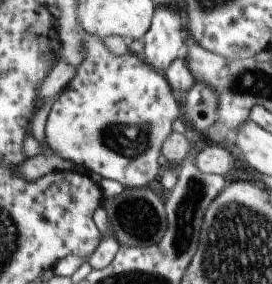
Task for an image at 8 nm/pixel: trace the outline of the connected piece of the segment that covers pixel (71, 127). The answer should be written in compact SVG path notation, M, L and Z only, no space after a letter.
M78 22L75 25L77 25L77 29L75 29L77 35L81 37L79 41L83 41L83 43L81 43L83 61L81 61L81 65L75 70L75 75L69 80L66 89L59 93L58 96L54 97L54 102L45 119L44 143L49 153L53 153L57 158L67 161L75 168L82 168L83 173L95 173L95 175L99 175L101 178L115 180L125 188L141 188L153 180L158 173L160 167L157 163L157 157L159 157L159 154L161 153L162 144L165 139L171 135L171 132L173 132L171 127L172 122L175 119L181 119L180 99L172 93L164 75L159 71L155 71L151 65L147 65L143 59L129 51L125 54L115 55L105 47L103 41L99 37L85 33L85 31L79 27Z

